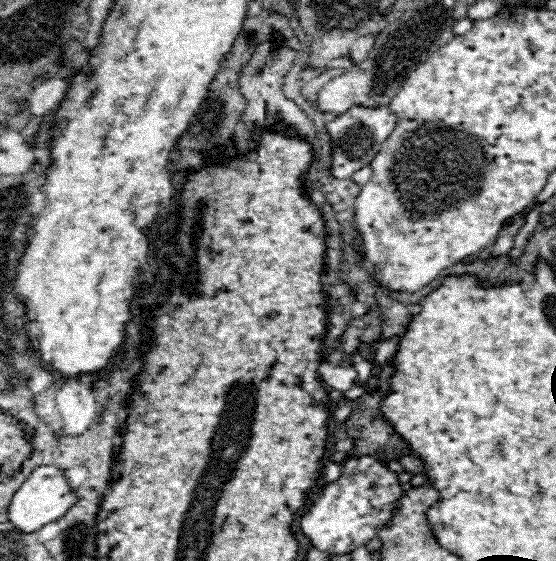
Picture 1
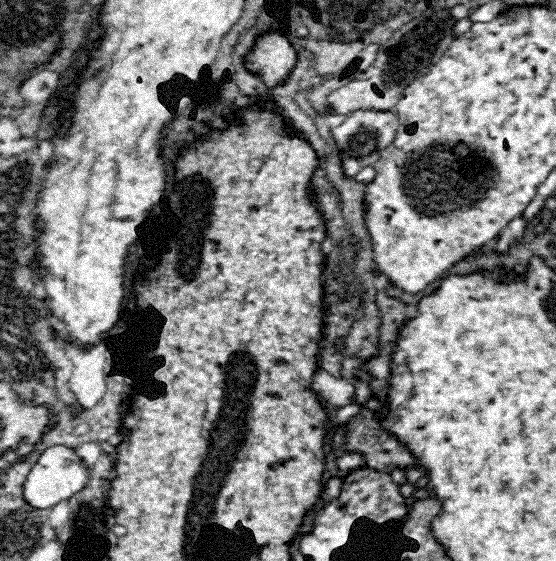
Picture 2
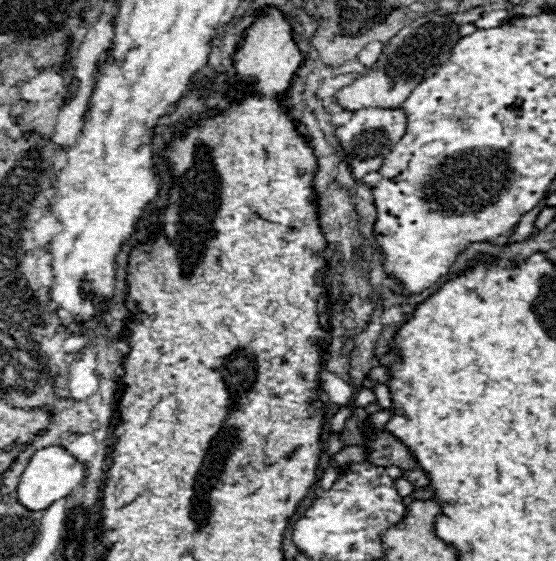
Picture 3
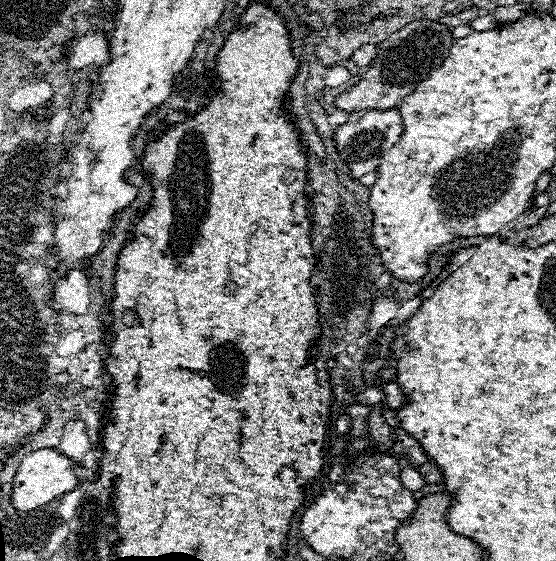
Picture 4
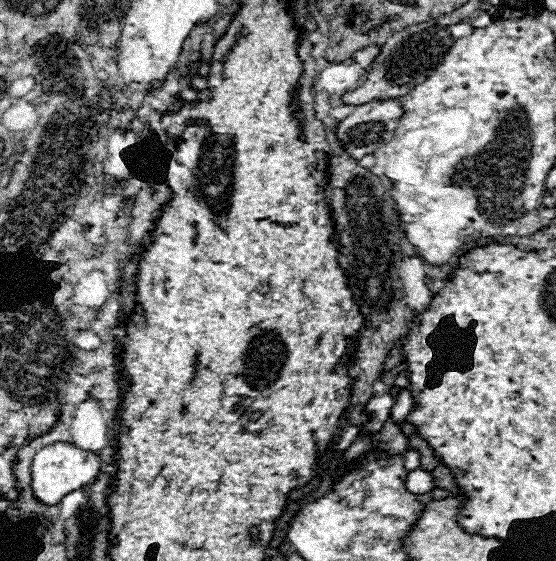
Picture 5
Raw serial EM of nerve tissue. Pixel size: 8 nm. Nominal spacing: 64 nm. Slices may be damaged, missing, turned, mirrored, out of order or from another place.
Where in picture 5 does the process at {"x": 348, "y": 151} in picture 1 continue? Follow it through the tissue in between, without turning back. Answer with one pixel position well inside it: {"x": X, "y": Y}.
{"x": 367, "y": 129}

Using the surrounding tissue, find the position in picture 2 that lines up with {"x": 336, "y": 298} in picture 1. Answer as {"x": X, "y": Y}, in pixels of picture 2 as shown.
{"x": 332, "y": 304}

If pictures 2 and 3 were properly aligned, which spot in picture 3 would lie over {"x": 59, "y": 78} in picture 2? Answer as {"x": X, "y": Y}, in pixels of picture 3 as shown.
{"x": 64, "y": 76}

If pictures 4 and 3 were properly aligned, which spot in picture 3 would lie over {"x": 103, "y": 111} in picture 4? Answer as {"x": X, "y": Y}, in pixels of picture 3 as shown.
{"x": 113, "y": 105}

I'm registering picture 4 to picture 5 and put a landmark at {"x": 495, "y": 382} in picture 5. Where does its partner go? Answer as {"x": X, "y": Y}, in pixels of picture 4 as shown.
{"x": 491, "y": 383}

